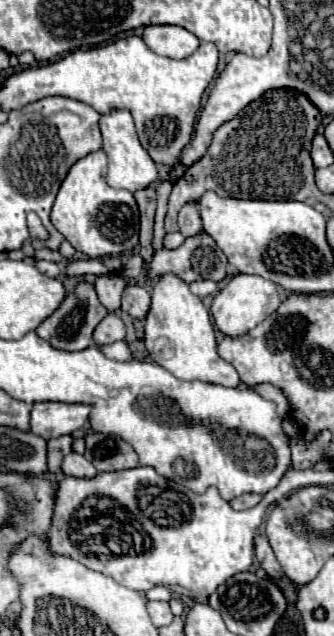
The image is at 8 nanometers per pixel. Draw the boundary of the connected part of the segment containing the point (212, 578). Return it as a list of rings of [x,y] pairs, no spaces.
[[[134,467],[134,469],[126,469],[126,471],[104,471],[104,473],[98,473],[96,477],[90,477],[90,479],[78,479],[78,477],[62,477],[58,481],[58,487],[56,487],[56,495],[54,495],[54,515],[52,515],[52,527],[48,531],[48,541],[52,545],[52,551],[58,553],[58,555],[66,555],[66,557],[72,557],[72,559],[78,559],[82,565],[94,569],[94,571],[100,571],[104,575],[112,575],[112,579],[124,587],[130,587],[130,589],[136,589],[136,591],[148,591],[152,589],[154,585],[164,585],[164,587],[170,587],[172,593],[176,595],[186,595],[186,597],[192,597],[196,601],[202,601],[206,599],[208,595],[212,595],[218,585],[222,585],[226,579],[230,579],[232,575],[236,573],[242,573],[242,571],[248,571],[252,561],[254,561],[254,537],[258,535],[258,527],[262,523],[262,517],[266,515],[266,511],[282,497],[286,497],[288,493],[282,491],[284,489],[284,483],[278,487],[278,489],[272,489],[268,491],[262,501],[252,507],[252,509],[244,509],[244,511],[234,511],[228,501],[224,501],[220,495],[218,495],[218,489],[216,487],[208,487],[204,493],[194,493],[192,489],[184,487],[184,485],[178,485],[162,475],[158,475],[154,471],[154,467]]]

